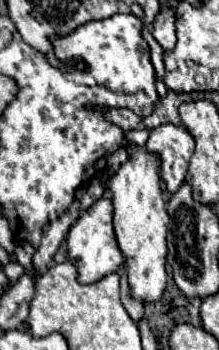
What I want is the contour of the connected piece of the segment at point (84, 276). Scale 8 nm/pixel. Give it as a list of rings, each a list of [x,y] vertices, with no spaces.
[[[100,197],[88,211],[84,211],[78,217],[78,221],[68,231],[68,237],[66,237],[68,261],[78,267],[78,275],[82,283],[94,283],[104,275],[114,273],[124,263],[124,255],[118,247],[114,227],[112,227],[112,211],[114,211],[112,201]]]

